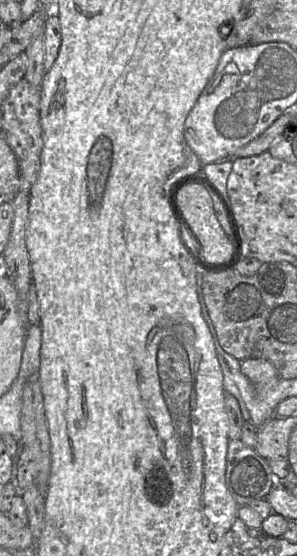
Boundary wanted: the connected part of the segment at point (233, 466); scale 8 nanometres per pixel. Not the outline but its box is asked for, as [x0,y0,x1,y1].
[226,439,277,506]

